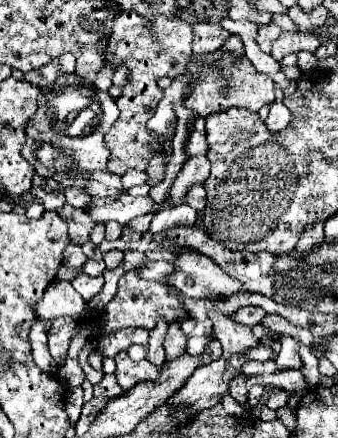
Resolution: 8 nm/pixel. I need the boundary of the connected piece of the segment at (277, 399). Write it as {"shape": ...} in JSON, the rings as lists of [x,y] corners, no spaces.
{"shape":[[[277,387],[277,389],[273,389],[271,397],[267,399],[267,407],[269,407],[269,409],[273,409],[273,411],[275,411],[275,409],[279,409],[279,407],[283,407],[283,405],[287,403],[287,395],[289,395],[289,393],[287,393],[285,389],[279,389],[279,387]]]}

